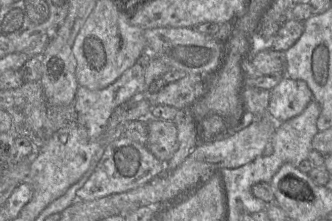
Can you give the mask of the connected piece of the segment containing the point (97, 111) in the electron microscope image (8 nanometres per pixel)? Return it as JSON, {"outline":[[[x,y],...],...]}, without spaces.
{"outline":[[[136,62],[115,82],[104,89],[90,90],[84,86],[78,87],[73,105],[78,116],[78,122],[86,128],[91,140],[97,140],[101,136],[117,106],[128,101],[137,93],[147,93],[148,88],[144,86],[144,70],[145,68]]]}

